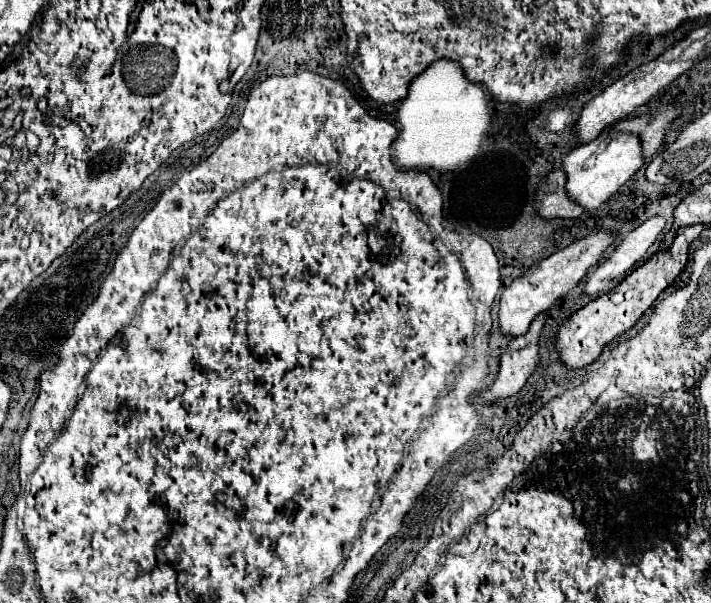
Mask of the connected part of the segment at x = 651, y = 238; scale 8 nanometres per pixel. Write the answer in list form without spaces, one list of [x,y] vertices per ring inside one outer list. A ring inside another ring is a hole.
[[[652,217],[638,225],[634,231],[630,231],[618,243],[618,247],[594,269],[594,273],[586,277],[580,295],[604,293],[608,283],[622,281],[626,275],[630,275],[632,267],[646,255],[648,247],[662,237],[664,225],[664,217]]]

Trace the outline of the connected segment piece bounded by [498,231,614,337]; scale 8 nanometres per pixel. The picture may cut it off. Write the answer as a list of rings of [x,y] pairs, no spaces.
[[[610,231],[594,233],[586,239],[580,239],[566,249],[556,251],[554,255],[534,263],[524,275],[516,277],[502,293],[500,297],[500,311],[498,311],[498,323],[500,333],[506,337],[518,337],[524,335],[530,327],[530,323],[546,309],[550,309],[560,297],[564,297],[576,283],[588,273],[592,265],[598,263],[598,257],[608,249],[608,245],[614,241],[614,235]]]

